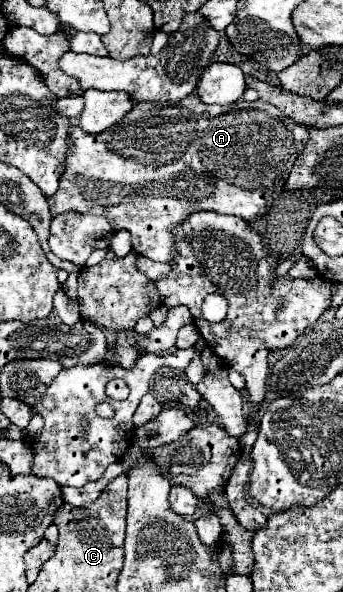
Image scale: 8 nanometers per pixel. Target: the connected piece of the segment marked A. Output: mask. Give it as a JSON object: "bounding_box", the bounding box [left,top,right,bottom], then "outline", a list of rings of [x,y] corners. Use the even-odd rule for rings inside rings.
{"bounding_box":[47,93,309,263],"outline":[[[191,93],[175,103],[141,103],[137,107],[139,109],[131,109],[105,133],[91,135],[79,127],[73,129],[69,135],[65,173],[61,175],[57,193],[47,199],[53,217],[67,211],[101,215],[111,223],[115,233],[121,229],[131,233],[133,249],[139,255],[163,263],[173,259],[173,229],[193,211],[207,209],[225,215],[239,215],[249,223],[265,217],[275,195],[281,195],[293,161],[309,139],[305,125],[285,119],[277,107],[263,101],[249,103],[239,99],[233,105],[221,107],[205,105],[197,93]]]}

